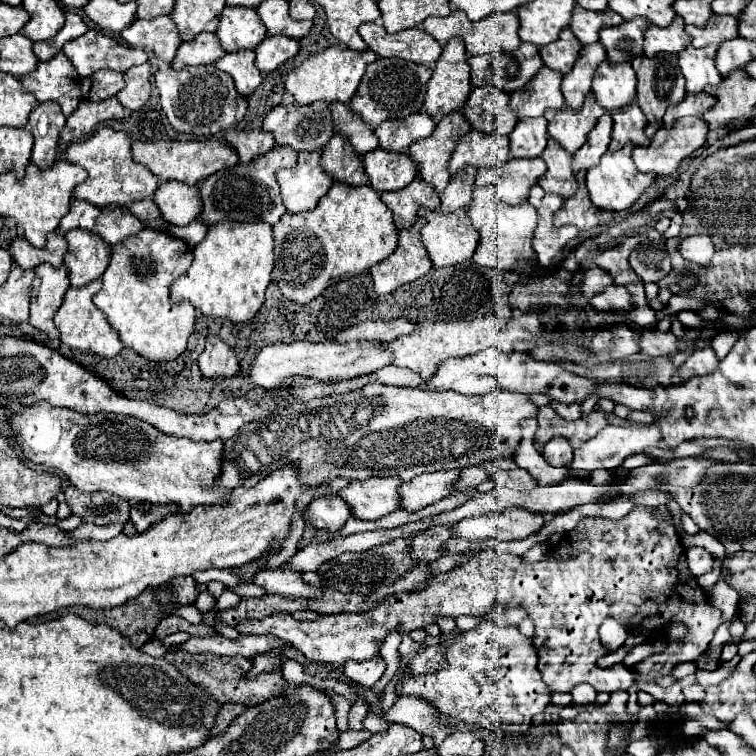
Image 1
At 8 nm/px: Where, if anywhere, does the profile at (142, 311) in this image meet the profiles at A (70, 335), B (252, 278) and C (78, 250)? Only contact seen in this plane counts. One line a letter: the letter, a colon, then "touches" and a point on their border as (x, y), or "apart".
A: touches (105, 315)
B: touches (176, 278)
C: touches (108, 262)

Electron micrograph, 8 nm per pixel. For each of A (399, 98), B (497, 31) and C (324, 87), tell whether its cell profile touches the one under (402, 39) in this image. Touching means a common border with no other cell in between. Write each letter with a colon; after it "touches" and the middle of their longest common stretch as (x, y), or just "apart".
A: touches (406, 60)
B: touches (431, 34)
C: touches (372, 51)

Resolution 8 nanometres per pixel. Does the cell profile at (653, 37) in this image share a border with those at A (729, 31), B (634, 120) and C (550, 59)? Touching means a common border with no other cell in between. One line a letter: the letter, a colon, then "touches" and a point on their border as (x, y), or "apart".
A: touches (687, 34)
B: apart
C: apart

